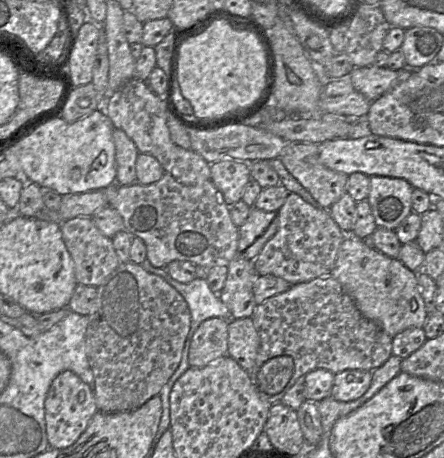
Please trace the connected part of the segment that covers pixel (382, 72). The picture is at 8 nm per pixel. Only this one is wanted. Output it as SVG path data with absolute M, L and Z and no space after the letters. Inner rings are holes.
M368 66L354 68L349 73L349 77L356 91L369 101L374 101L392 89L410 71L412 70L409 68L395 71L386 67L378 68Z

